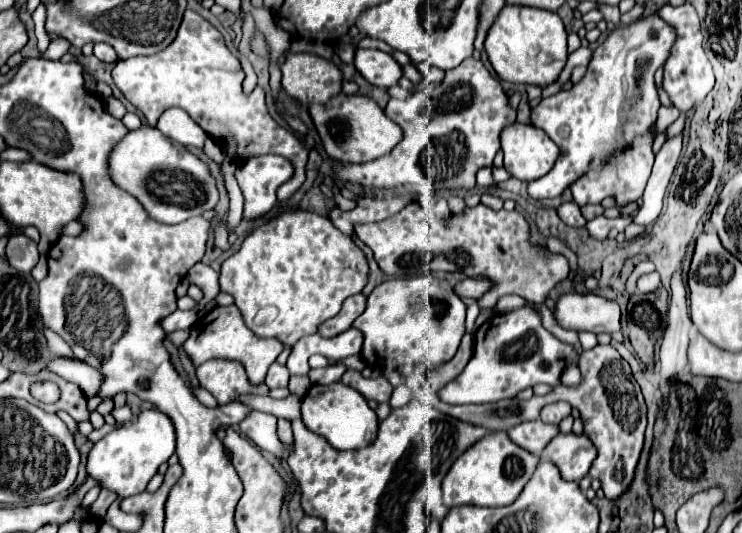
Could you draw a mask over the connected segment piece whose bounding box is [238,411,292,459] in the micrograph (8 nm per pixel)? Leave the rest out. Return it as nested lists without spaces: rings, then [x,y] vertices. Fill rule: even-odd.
[[[250,411],[242,421],[240,421],[240,431],[246,435],[254,445],[258,445],[264,451],[270,451],[272,455],[280,459],[288,459],[292,453],[292,447],[284,447],[278,441],[276,435],[276,417],[262,413],[262,411]]]

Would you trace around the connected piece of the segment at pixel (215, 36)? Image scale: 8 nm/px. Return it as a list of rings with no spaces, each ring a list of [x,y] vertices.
[[[186,9],[178,37],[168,49],[150,57],[130,57],[118,61],[118,65],[112,69],[112,79],[114,85],[124,93],[124,97],[144,113],[144,119],[150,127],[156,125],[158,117],[166,109],[180,107],[214,141],[224,143],[228,139],[234,139],[238,147],[238,163],[266,153],[286,157],[294,165],[294,175],[286,185],[277,189],[279,201],[290,199],[304,183],[306,153],[312,149],[312,139],[298,139],[292,131],[280,127],[270,117],[262,87],[254,87],[252,93],[242,91],[244,71],[240,67],[238,57],[226,47],[220,31],[214,29],[196,11]]]

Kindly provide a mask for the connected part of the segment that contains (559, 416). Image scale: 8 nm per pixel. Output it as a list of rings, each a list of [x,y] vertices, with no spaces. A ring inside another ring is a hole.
[[[552,403],[548,407],[544,407],[544,411],[540,413],[540,419],[544,423],[550,423],[550,425],[558,425],[564,417],[568,417],[572,411],[572,407],[568,403]]]

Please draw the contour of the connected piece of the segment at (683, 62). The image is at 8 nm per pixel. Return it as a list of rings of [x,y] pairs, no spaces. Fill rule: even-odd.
[[[684,3],[680,7],[672,7],[672,5],[664,5],[662,9],[658,9],[658,15],[662,19],[666,19],[666,23],[674,29],[676,33],[676,41],[670,49],[670,57],[664,63],[664,79],[662,79],[662,89],[668,93],[672,105],[676,109],[680,109],[682,113],[690,111],[694,105],[698,105],[714,87],[714,71],[712,65],[704,53],[704,45],[702,45],[702,27],[700,27],[700,19],[694,11],[694,7],[690,3]]]

